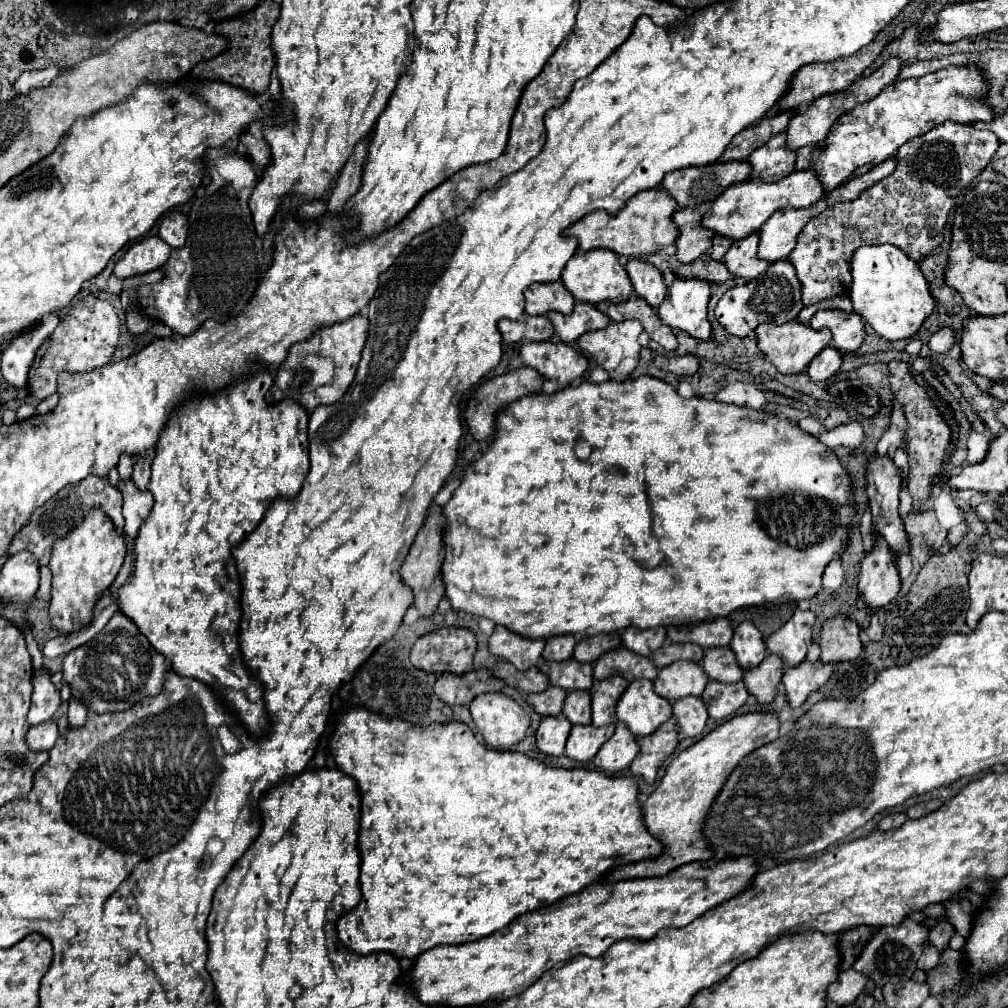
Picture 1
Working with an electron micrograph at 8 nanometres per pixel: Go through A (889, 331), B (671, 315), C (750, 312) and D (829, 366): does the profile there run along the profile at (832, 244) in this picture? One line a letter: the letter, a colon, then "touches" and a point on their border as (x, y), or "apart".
A: touches (875, 244)
B: apart
C: touches (798, 280)
D: apart

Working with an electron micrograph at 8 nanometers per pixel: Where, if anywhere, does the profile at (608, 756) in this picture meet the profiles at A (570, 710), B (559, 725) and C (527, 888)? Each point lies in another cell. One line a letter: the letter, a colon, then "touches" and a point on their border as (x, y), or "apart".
A: apart
B: apart
C: touches (605, 772)

